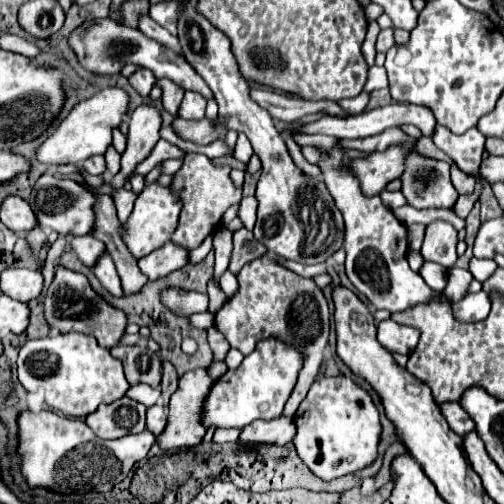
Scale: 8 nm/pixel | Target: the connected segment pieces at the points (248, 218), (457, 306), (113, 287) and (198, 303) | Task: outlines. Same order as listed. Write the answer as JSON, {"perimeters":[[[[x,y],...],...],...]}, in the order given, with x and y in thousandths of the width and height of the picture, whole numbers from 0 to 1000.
{"perimeters":[[[[486,389],[474,405],[474,437],[490,456],[502,456],[506,448],[506,429],[510,425],[510,393],[506,389]]],[[[954,575],[946,583],[931,583],[923,591],[915,591],[911,599],[899,599],[899,623],[907,635],[915,639],[950,639],[962,635],[970,623],[970,587]]],[[[212,500],[204,504],[204,512],[192,516],[192,524],[185,528],[188,548],[200,556],[200,563],[228,587],[244,587],[244,571],[240,571],[240,556],[228,532],[228,520],[220,516],[220,508],[212,508]]],[[[335,571],[319,583],[323,603],[347,619],[347,623],[363,623],[363,627],[379,627],[387,619],[411,619],[411,603],[415,591],[411,583],[395,583],[395,579],[363,579],[355,571]]]]}

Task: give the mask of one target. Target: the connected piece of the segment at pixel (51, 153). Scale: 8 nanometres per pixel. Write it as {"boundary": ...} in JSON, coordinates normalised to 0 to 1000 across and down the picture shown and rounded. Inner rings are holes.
{"boundary":[[[220,171],[196,179],[185,194],[153,206],[137,234],[117,238],[109,246],[109,262],[93,270],[93,278],[73,298],[73,317],[89,325],[165,325],[173,313],[208,306],[224,282],[224,258],[240,250],[248,230],[256,226],[256,187],[244,175]]]}

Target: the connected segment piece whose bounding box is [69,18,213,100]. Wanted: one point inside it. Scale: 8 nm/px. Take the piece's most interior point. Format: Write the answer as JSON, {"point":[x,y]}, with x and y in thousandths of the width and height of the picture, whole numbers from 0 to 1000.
{"point":[204,91]}

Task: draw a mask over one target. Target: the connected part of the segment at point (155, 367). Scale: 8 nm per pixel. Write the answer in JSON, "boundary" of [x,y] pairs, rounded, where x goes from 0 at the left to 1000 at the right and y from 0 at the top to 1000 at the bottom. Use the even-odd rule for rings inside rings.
{"boundary":[[[228,687],[220,702],[236,710],[248,726],[248,746],[260,766],[268,762],[296,762],[315,766],[319,758],[319,714],[308,698],[280,687]]]}

